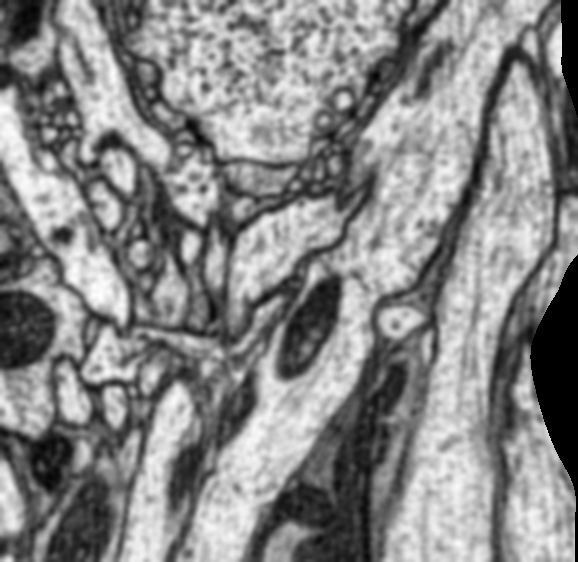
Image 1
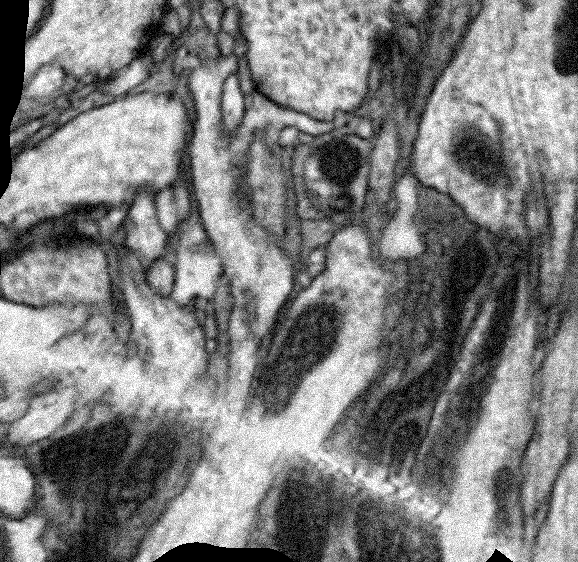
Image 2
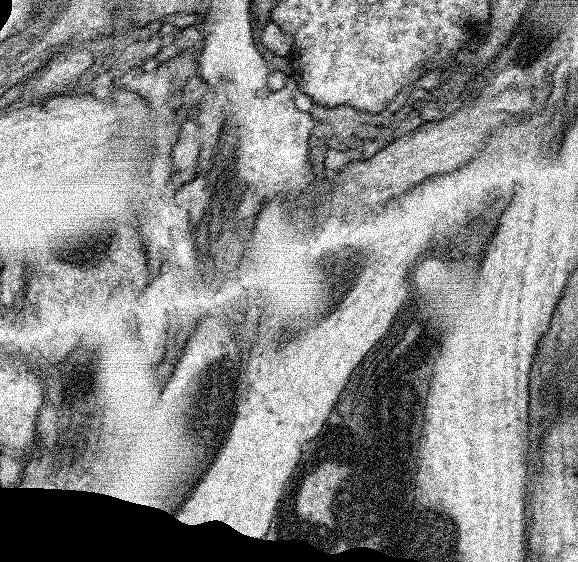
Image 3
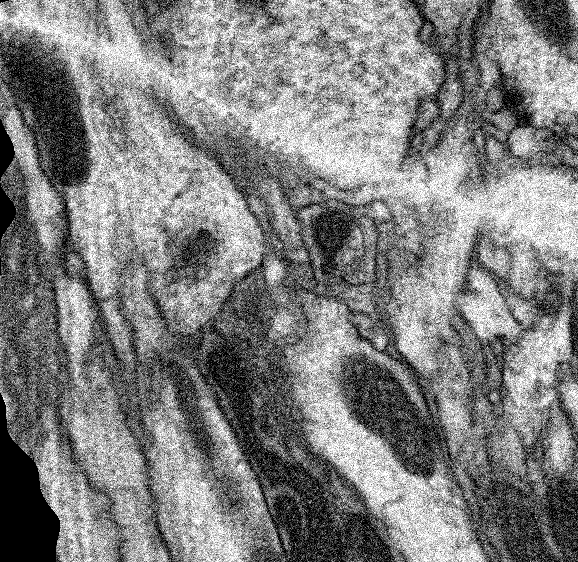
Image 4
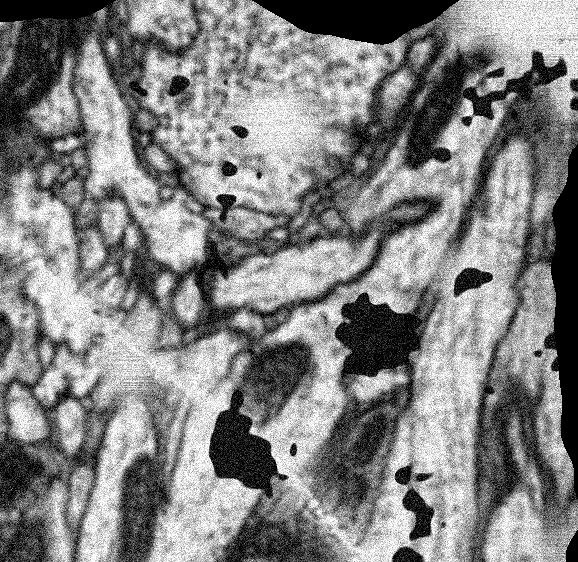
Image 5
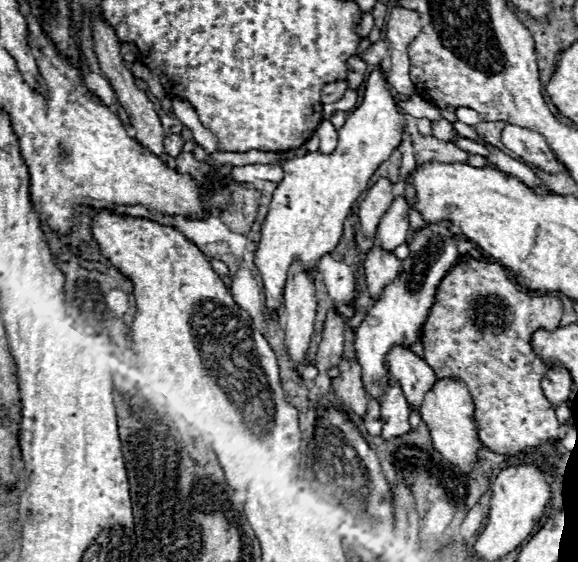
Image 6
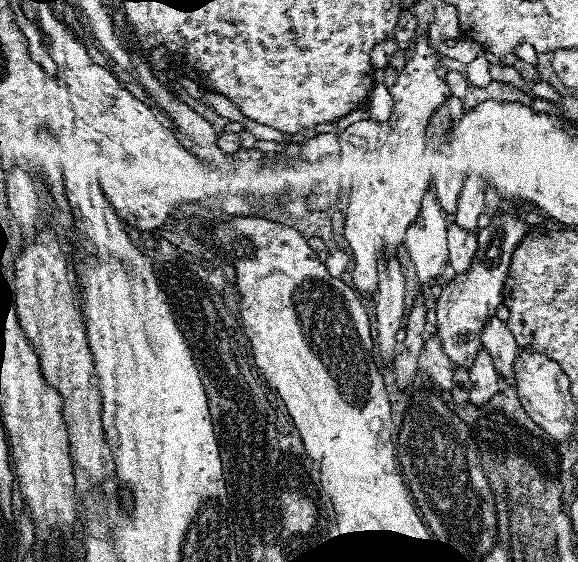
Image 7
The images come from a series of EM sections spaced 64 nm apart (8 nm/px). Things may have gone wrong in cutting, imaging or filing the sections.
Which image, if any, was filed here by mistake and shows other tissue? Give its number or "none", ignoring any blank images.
none

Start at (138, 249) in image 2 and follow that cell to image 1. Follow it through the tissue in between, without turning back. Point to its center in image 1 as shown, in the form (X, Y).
(106, 208)

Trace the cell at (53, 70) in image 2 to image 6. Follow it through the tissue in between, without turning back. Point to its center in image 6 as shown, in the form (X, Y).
(531, 146)

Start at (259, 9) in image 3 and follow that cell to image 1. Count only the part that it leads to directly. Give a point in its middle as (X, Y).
(146, 74)

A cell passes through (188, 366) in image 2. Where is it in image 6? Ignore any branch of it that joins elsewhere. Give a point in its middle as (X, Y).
(395, 321)

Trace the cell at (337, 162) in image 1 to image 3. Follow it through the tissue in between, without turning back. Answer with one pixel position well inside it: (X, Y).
(429, 112)

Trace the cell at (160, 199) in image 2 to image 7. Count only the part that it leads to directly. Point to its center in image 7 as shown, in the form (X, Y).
(449, 177)

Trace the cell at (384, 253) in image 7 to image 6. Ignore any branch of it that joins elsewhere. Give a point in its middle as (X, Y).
(306, 216)

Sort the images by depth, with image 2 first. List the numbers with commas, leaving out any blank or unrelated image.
2, 4, 7, 6, 3, 5, 1

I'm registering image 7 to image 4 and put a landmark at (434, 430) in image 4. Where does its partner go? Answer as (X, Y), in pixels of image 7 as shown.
(374, 363)

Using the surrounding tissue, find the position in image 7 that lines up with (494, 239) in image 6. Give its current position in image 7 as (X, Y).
(565, 202)

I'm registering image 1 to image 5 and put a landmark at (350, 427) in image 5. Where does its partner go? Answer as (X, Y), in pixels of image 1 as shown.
(377, 369)

